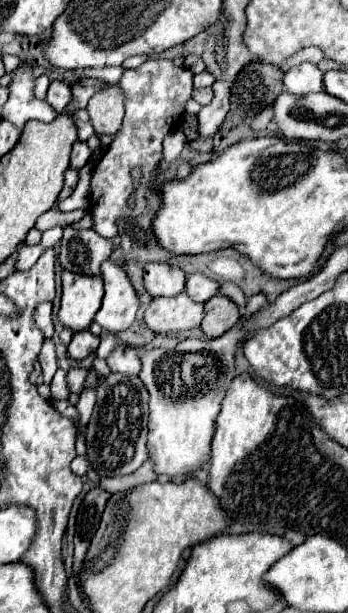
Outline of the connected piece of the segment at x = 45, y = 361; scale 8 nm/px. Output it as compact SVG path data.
M49 338L43 340L43 348L41 348L41 354L39 354L39 364L43 368L43 382L51 384L51 378L57 370L57 364L55 364L55 346Z

